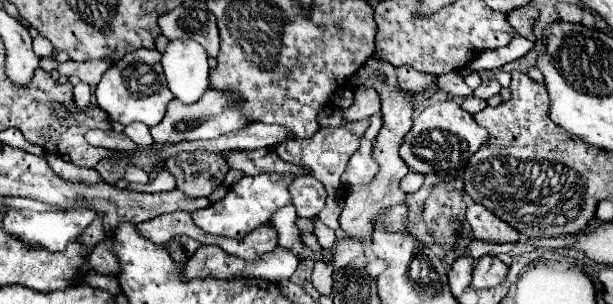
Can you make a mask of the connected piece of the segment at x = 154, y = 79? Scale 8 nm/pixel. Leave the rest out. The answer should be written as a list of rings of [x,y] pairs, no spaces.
[[[146,48],[126,54],[118,64],[108,68],[100,84],[96,86],[96,106],[104,110],[110,120],[120,122],[122,126],[132,122],[144,122],[146,126],[160,124],[166,114],[166,106],[172,98],[172,92],[166,88],[160,52]]]

